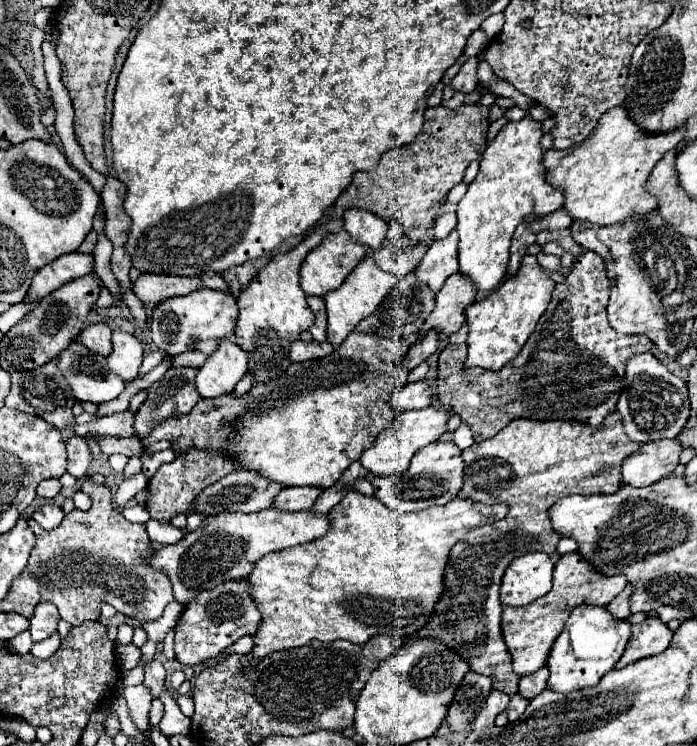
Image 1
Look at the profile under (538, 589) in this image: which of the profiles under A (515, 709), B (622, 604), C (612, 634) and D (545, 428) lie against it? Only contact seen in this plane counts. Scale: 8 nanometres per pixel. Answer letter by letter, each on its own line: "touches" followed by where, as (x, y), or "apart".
A: apart
B: apart
C: apart
D: touches (511, 563)

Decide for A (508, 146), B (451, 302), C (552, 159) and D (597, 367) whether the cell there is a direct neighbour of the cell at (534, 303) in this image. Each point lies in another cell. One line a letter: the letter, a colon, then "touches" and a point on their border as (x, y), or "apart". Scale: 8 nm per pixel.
A: touches (493, 289)
B: touches (467, 307)
C: apart
D: touches (524, 342)

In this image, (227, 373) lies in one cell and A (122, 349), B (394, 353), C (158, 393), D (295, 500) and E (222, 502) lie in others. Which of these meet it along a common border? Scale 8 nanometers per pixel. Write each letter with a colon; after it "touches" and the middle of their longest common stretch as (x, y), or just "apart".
A: apart
B: touches (216, 397)
C: touches (196, 386)
D: apart
E: apart

